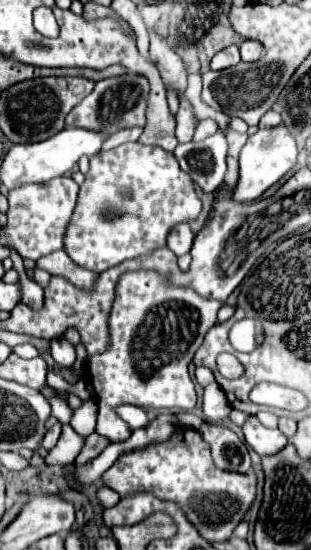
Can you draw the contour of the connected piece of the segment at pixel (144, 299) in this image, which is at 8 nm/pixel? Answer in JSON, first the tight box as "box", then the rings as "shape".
{"box":[87,271,223,443],"shape":[[[129,271],[119,277],[119,283],[115,287],[115,301],[107,319],[111,343],[107,351],[87,357],[89,381],[93,385],[95,401],[99,405],[95,429],[99,435],[107,437],[113,443],[127,441],[131,437],[131,427],[115,411],[119,405],[181,411],[191,411],[195,407],[197,393],[187,369],[197,347],[203,343],[205,333],[217,323],[219,307],[223,307],[223,303],[219,303],[217,299],[203,299],[199,293],[191,291],[191,287],[175,287],[167,279],[167,275],[161,275],[157,271]]]}

